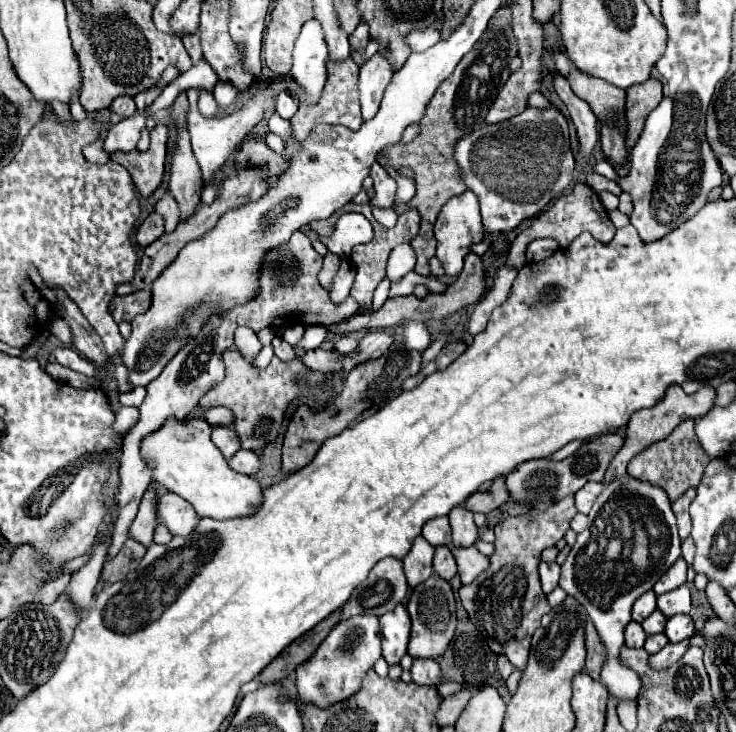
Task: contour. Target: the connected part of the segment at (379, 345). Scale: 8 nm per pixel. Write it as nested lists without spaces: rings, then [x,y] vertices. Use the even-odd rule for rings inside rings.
[[[367,333],[359,341],[359,347],[357,347],[357,351],[353,355],[343,355],[341,357],[341,371],[343,371],[343,375],[347,375],[359,363],[371,361],[371,359],[379,359],[391,347],[393,341],[395,339],[389,333]]]

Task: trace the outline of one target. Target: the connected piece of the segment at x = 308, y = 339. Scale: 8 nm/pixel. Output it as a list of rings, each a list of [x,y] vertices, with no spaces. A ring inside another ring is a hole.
[[[309,327],[307,331],[305,331],[305,337],[299,341],[299,345],[295,345],[295,347],[303,347],[303,349],[315,349],[315,347],[319,347],[325,339],[327,339],[327,335],[329,335],[329,329],[327,327]]]

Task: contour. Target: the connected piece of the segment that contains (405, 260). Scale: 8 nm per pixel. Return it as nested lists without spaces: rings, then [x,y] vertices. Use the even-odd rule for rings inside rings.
[[[397,245],[387,261],[387,279],[391,283],[401,281],[409,271],[413,271],[415,267],[415,253],[411,249],[411,245]]]

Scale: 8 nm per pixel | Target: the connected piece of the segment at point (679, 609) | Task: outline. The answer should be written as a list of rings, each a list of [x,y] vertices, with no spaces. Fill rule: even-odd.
[[[681,585],[669,593],[659,595],[657,597],[657,609],[661,609],[665,617],[673,617],[677,613],[689,613],[689,609],[691,609],[689,587]]]

